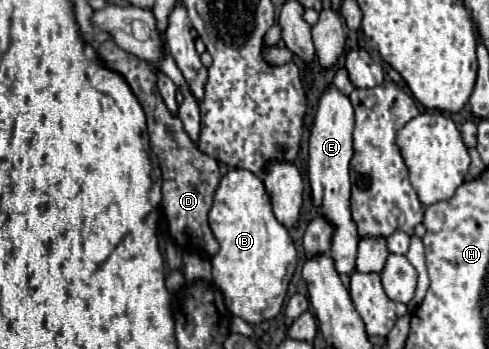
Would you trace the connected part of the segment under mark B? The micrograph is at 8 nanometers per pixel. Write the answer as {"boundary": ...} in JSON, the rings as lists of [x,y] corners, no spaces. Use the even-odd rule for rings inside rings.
{"boundary":[[[246,169],[228,171],[214,193],[210,229],[220,245],[212,257],[212,281],[220,287],[228,311],[250,325],[276,317],[296,271],[298,251],[286,227],[274,217],[262,179]]]}

